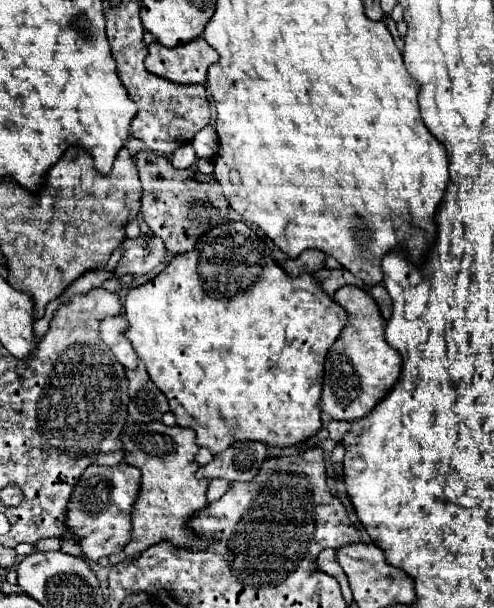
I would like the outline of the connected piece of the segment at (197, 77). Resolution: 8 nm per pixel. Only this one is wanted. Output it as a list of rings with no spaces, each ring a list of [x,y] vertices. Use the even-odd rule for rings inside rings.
[[[195,39],[193,43],[185,43],[183,47],[175,49],[153,43],[149,45],[145,67],[149,73],[169,79],[173,83],[203,85],[207,81],[209,65],[217,63],[217,59],[217,51],[205,39]]]

